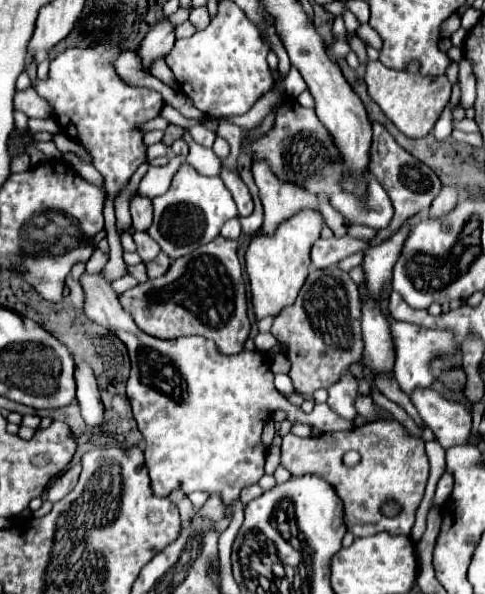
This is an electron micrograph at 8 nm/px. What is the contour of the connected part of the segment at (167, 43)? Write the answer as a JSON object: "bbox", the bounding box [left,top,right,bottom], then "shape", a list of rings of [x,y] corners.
{"bbox":[139,16,175,68],"shape":[[[165,16],[155,24],[155,28],[145,36],[145,40],[139,46],[139,56],[143,58],[143,66],[149,68],[149,64],[155,58],[165,58],[165,54],[173,48],[175,42],[175,24],[169,22]]]}

